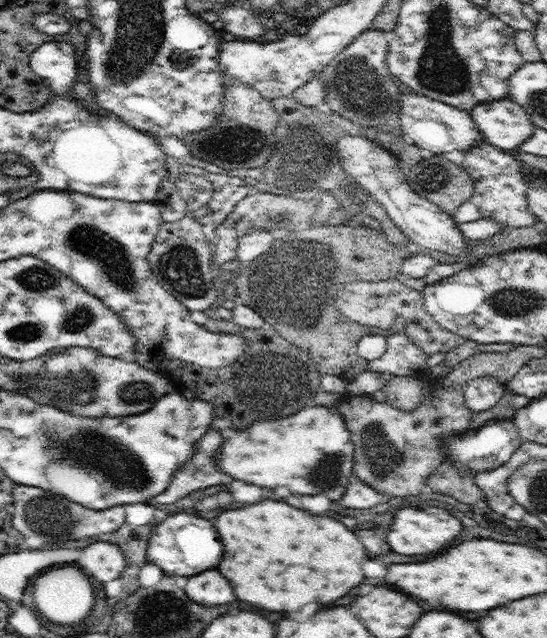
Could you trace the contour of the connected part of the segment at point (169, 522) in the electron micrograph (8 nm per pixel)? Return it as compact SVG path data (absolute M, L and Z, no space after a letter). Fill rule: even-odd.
M175 513L169 515L165 521L161 521L155 529L155 533L149 539L147 549L147 561L158 565L165 576L171 575L195 575L205 569L217 567L217 563L223 557L223 541L217 533L217 529L203 517L191 515L191 513Z

